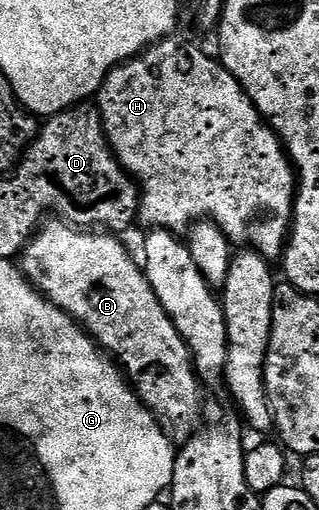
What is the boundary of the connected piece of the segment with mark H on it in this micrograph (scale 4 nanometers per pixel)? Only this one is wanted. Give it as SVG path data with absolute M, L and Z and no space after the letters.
M177 37L162 38L160 42L153 43L137 57L116 66L107 76L107 80L103 80L100 90L95 95L95 105L101 111L101 123L105 129L105 135L109 137L109 146L113 149L118 162L140 189L141 207L137 209L140 225L145 225L145 228L185 232L193 223L208 220L214 222L229 237L234 247L254 250L256 254L261 254L270 260L280 259L285 253L285 243L289 241L289 232L293 229L293 202L297 192L297 175L293 169L293 163L289 161L281 139L261 117L255 104L247 96L239 80L231 76L229 69L222 66L214 55L212 58L211 55L204 54L199 47L192 46L191 43Z

